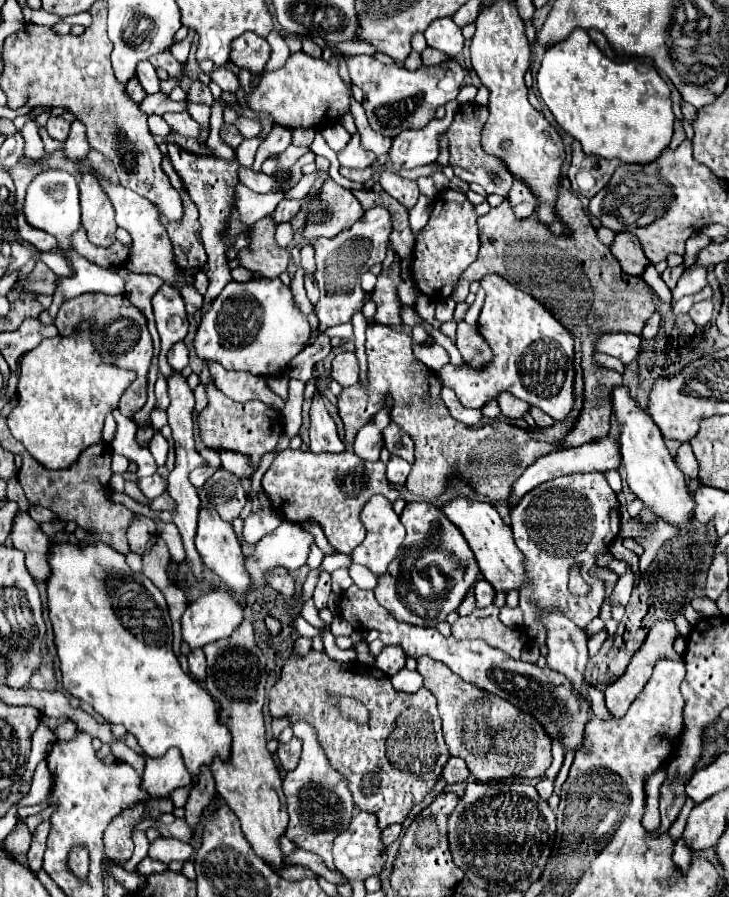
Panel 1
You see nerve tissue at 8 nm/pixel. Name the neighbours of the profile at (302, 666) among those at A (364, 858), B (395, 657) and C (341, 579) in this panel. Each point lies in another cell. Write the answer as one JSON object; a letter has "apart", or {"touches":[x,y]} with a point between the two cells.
{"A":{"touches":[373,815]},"B":{"touches":[381,671]},"C":"apart"}

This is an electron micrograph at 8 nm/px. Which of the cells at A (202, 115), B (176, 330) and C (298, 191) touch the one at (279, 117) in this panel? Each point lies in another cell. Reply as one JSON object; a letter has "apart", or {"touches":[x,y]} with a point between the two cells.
{"A":"apart","B":"apart","C":"apart"}

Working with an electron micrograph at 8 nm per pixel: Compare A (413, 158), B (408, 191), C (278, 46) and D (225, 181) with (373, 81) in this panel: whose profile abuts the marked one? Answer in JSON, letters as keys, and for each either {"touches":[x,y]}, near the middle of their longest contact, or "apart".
{"A":{"touches":[412,128]},"B":"apart","C":"apart","D":"apart"}

